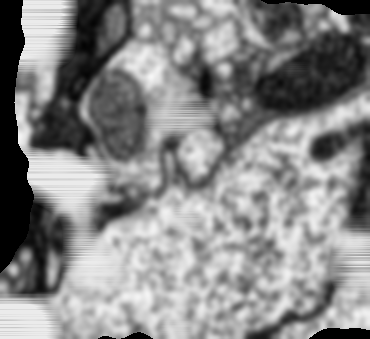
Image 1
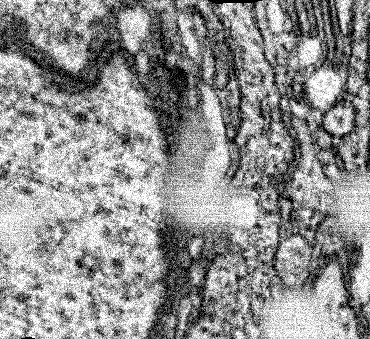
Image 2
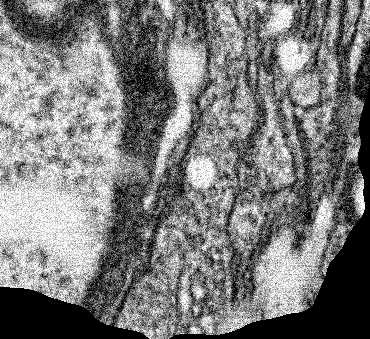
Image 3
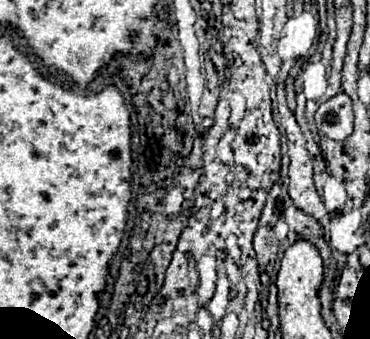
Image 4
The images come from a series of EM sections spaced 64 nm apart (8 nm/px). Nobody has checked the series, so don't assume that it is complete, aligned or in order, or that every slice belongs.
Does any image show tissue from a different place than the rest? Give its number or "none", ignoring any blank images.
1

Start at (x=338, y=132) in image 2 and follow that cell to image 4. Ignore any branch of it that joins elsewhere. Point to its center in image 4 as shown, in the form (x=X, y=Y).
(x=335, y=119)

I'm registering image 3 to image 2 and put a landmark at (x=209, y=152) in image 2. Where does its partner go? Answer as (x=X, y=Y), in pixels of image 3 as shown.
(x=172, y=110)

